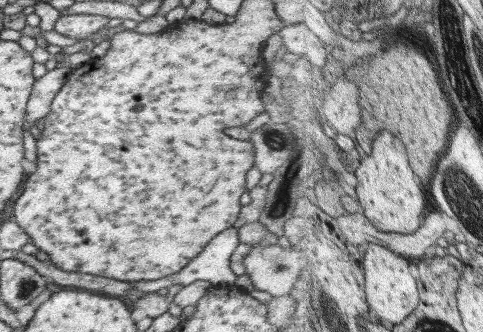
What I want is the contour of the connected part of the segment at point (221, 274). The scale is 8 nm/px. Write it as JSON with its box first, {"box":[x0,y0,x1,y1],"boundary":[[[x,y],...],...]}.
{"box":[132,226,238,292],"boundary":[[[231,226],[216,234],[187,265],[177,273],[151,281],[132,281],[139,291],[155,292],[172,285],[189,285],[193,281],[208,281],[215,285],[230,285],[236,276],[229,269],[229,256],[238,244],[238,233]]]}

